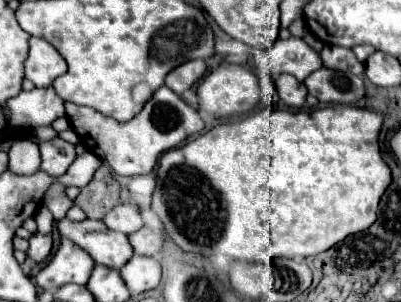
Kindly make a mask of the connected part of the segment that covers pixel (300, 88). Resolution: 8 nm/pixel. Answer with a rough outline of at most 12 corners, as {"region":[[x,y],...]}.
{"region":[[291,74],[275,80],[279,98],[303,108],[307,88]]}

